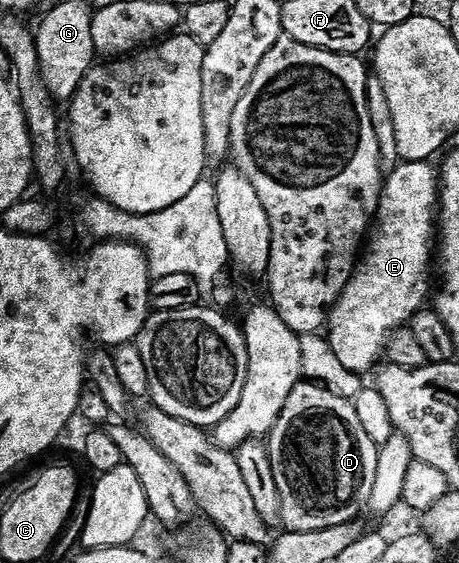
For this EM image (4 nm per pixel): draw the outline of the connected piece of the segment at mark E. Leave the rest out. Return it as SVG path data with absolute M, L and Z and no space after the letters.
M398 160L397 164L384 174L381 198L377 204L371 232L367 237L367 248L360 254L353 274L347 279L339 299L329 310L329 346L331 351L335 351L343 367L347 367L352 373L361 375L364 374L364 369L372 370L384 354L386 339L396 329L408 323L419 310L426 308L430 300L429 260L432 257L434 260L435 257L435 210L439 205L439 173L431 166L429 161Z

